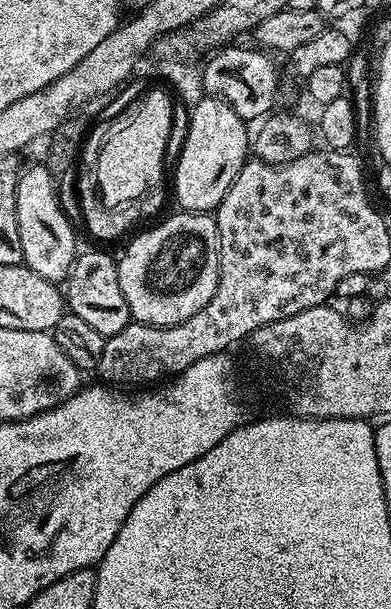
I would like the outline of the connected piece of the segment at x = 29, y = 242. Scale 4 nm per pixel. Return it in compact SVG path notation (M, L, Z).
M43 163L36 164L33 168L25 167L21 171L16 187L16 217L18 238L22 242L24 255L23 263L27 264L30 270L34 270L34 274L42 274L42 278L53 282L67 281L78 255L77 229L60 209L56 184Z

